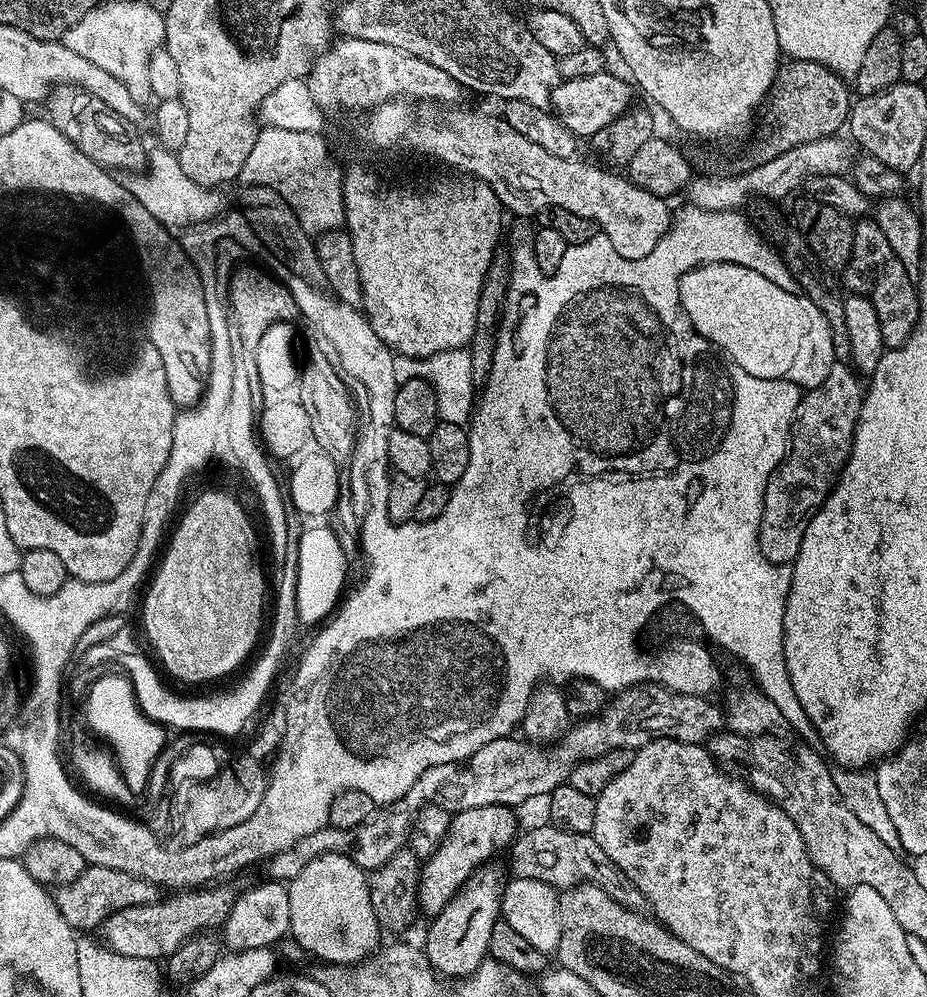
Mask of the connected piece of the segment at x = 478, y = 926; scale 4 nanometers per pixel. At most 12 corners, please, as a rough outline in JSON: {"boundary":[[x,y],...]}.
{"boundary":[[484,866],[431,917],[422,951],[441,977],[489,955],[502,879]]}

